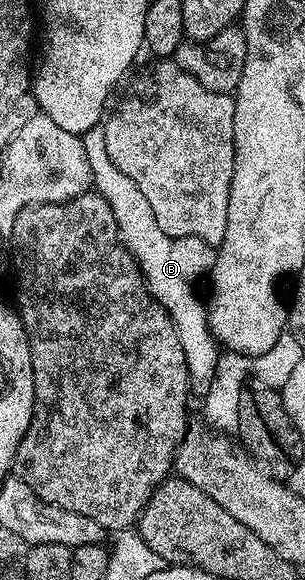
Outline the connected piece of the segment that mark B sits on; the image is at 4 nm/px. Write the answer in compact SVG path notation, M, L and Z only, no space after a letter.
M101 125L95 126L83 133L81 138L87 153L87 159L89 159L94 188L112 207L113 215L118 225L120 241L134 255L135 261L143 273L143 282L147 284L147 290L150 291L157 303L161 303L165 307L165 311L173 319L173 323L177 327L177 337L181 339L181 349L185 351L190 392L194 396L196 393L196 398L201 399L207 394L209 387L213 383L215 368L221 356L221 349L214 335L211 334L211 324L207 318L208 302L204 298L203 301L199 298L199 293L195 290L195 284L202 277L204 280L210 274L212 267L215 266L216 250L208 245L206 241L193 236L170 237L161 231L161 227L156 226L156 220L148 207L148 201L145 199L145 195L141 195L137 183L134 183L129 175L125 175L123 171L118 170L117 165L109 158L109 151L107 151L105 144L105 133Z

